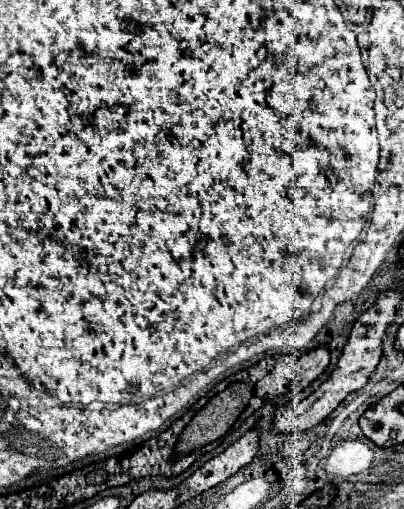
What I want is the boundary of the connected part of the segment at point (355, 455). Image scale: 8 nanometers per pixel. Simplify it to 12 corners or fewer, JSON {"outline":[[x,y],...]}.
{"outline":[[360,440],[340,442],[324,470],[348,478],[370,468],[374,452]]}

